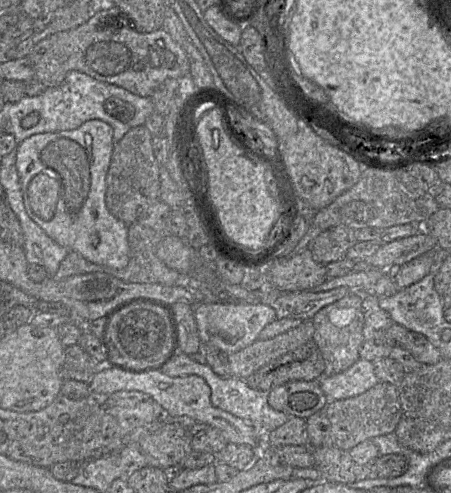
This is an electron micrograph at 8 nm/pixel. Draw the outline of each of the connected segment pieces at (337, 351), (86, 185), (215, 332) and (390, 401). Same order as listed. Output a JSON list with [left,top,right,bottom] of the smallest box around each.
[[313,293,365,375],[16,120,130,269],[194,302,277,355],[324,382,402,451]]

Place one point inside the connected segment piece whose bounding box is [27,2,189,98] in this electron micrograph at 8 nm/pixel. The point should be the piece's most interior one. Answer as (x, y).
(113, 52)

